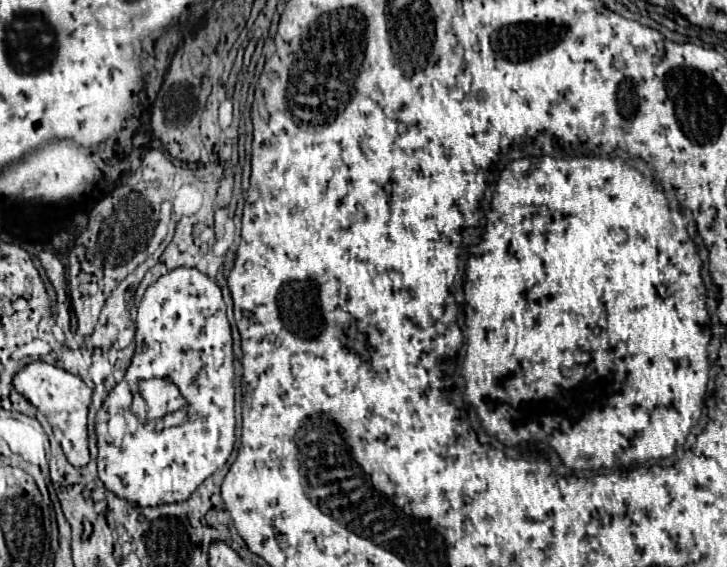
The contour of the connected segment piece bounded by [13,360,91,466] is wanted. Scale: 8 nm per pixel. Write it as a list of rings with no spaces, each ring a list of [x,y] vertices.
[[[31,362],[27,364],[15,378],[15,390],[23,394],[33,406],[37,406],[55,428],[55,438],[61,444],[67,460],[73,466],[85,466],[89,462],[89,448],[87,448],[87,408],[91,404],[91,388],[85,382],[57,366],[47,362]]]

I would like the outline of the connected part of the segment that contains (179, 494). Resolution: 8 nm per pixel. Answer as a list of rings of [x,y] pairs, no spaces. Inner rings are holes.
[[[175,268],[147,288],[141,300],[135,324],[136,348],[131,366],[123,382],[119,382],[113,388],[113,392],[107,396],[107,400],[103,402],[101,410],[95,416],[97,420],[95,432],[97,432],[97,448],[99,448],[99,456],[97,456],[99,478],[107,490],[111,490],[115,496],[139,508],[183,502],[189,498],[189,494],[193,494],[193,490],[205,478],[213,476],[229,460],[235,444],[235,434],[233,434],[235,432],[234,354],[231,328],[225,316],[225,302],[219,286],[213,280],[209,280],[205,274],[201,274],[195,268]],[[149,378],[169,378],[181,390],[189,406],[187,414],[183,410],[185,422],[181,426],[155,432],[143,426],[139,420],[135,420],[137,416],[133,416],[131,412],[133,392],[129,382],[149,380]],[[113,414],[125,414],[129,428],[123,438],[119,434],[113,434],[113,436],[109,434],[109,418]]]

